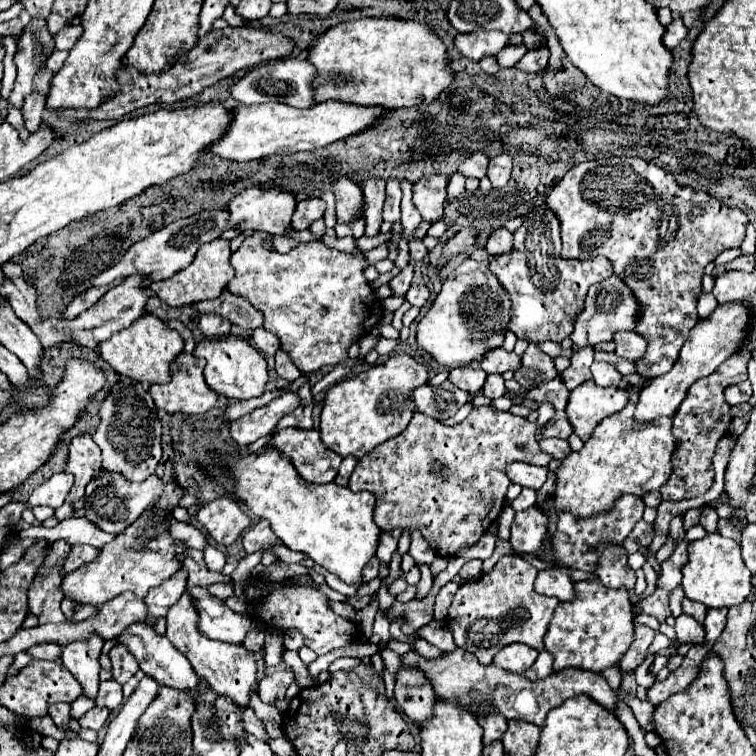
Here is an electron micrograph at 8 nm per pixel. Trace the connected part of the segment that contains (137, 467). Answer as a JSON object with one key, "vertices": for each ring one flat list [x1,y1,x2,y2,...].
{"vertices":[[119,376,105,400,99,402,99,426,93,434,95,444,103,452,103,468,121,472,127,480,143,482,151,476,161,460,161,420,151,394,127,376]]}

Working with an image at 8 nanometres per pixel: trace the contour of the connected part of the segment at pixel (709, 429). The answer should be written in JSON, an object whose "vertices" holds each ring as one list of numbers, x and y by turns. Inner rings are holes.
{"vertices":[[751,354,729,356,713,374,699,378,691,388,687,398,681,402,673,418,673,434,679,438,679,448,673,452,673,472,661,490,663,500,683,500,703,496,713,484,713,452,717,440,725,434,725,424,731,422,729,404,725,402,723,390,731,384,741,384,747,380,747,362],[679,424,679,426,677,426]]}

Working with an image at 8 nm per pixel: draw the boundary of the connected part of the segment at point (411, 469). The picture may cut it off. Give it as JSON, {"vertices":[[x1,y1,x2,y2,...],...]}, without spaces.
{"vertices":[[493,406,473,408,471,414,455,426,445,426,421,412,415,412,409,426,403,434,399,434,399,438,377,446,375,450,371,450,371,454,363,456,357,462,349,480,349,488,353,492,369,490,379,498,375,510,375,524,381,530,419,530,437,556,453,558,461,548,477,544,479,538,493,526,493,522,497,522,505,506,507,488,511,484,505,472,511,462,521,460,547,466,553,460,551,454,541,450,535,430,537,422,515,416,511,412,495,410]]}

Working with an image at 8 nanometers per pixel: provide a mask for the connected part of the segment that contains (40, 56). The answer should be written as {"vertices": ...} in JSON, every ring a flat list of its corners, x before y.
{"vertices":[[33,18,31,24,23,30,23,34,17,36,17,48,19,48,19,52,15,54,17,80,9,96,9,104,21,110,25,96,33,92,33,76,37,72,37,66,55,50,45,20]]}

